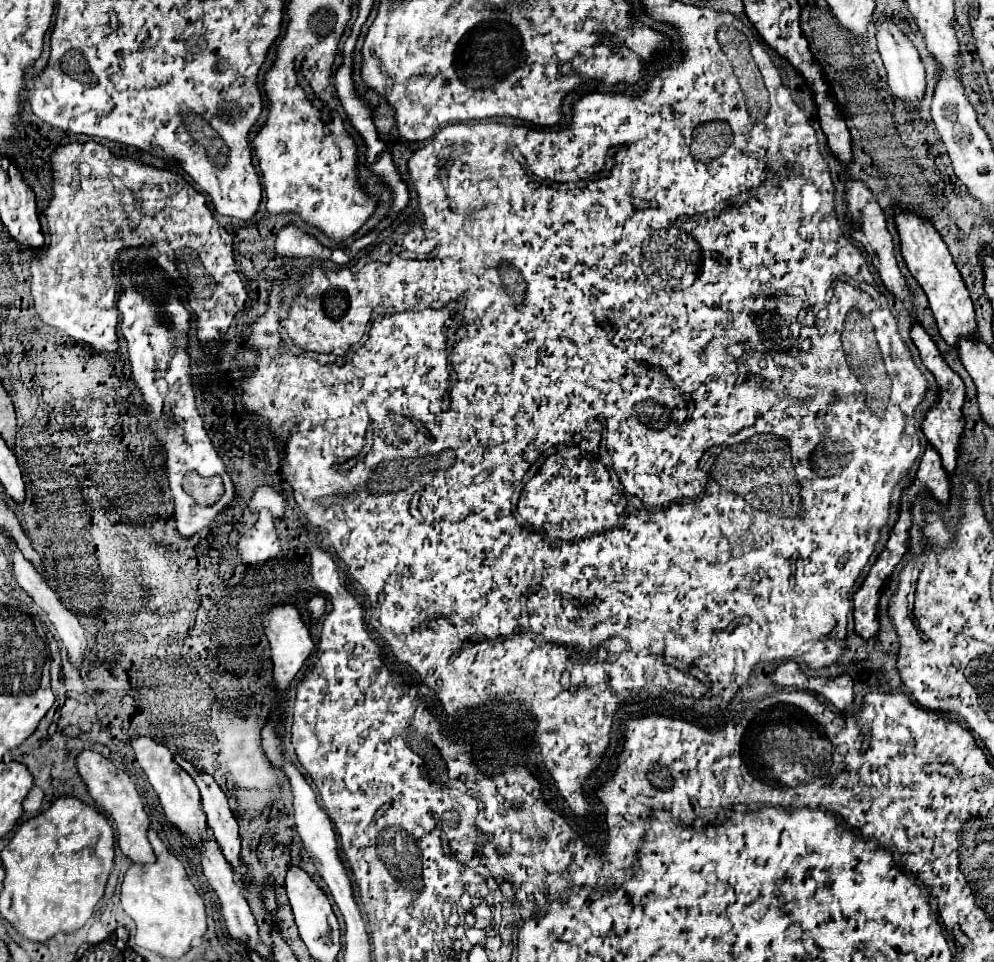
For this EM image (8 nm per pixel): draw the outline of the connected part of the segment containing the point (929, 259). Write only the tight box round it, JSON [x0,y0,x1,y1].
[896,211,976,347]

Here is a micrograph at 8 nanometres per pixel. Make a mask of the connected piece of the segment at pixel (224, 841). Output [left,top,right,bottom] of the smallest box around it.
[176,755,246,875]

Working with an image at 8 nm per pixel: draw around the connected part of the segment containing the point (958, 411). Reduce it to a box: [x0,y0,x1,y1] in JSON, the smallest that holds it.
[910,323,964,473]

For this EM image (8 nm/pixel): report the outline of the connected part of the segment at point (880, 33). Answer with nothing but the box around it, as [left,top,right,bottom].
[874,17,924,105]

